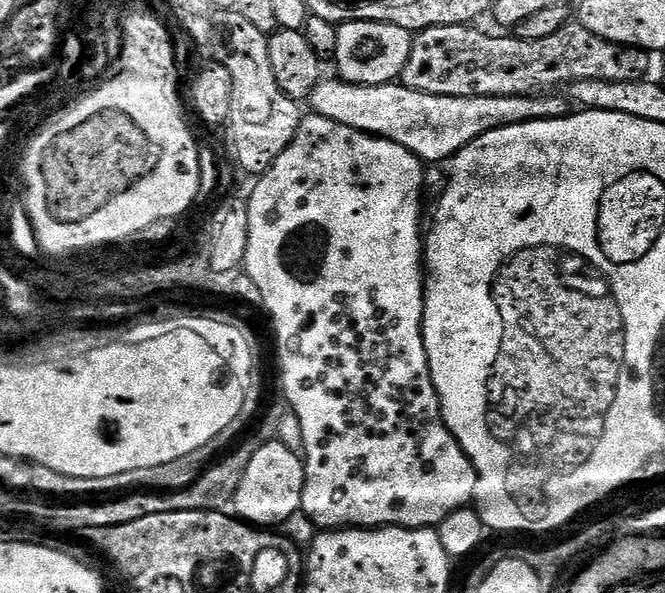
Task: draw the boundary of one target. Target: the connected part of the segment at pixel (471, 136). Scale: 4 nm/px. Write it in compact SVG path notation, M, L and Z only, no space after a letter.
M326 78L313 89L308 104L311 104L311 109L317 116L393 141L410 150L422 162L438 164L451 159L470 142L490 130L504 129L526 121L556 120L569 115L572 110L571 101L556 95L560 94L432 95L406 87L402 82L363 87L361 84L346 83L339 78Z

